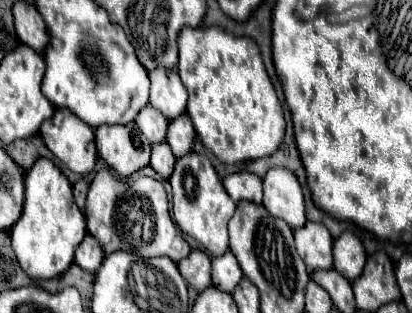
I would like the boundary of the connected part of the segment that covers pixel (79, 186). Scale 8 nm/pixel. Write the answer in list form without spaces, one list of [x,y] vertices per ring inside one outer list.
[[[81,180],[81,182],[77,182],[75,186],[73,186],[73,192],[75,192],[75,202],[77,202],[77,206],[83,210],[85,208],[85,200],[87,200],[87,190],[89,190],[89,184],[85,182],[85,180]]]

